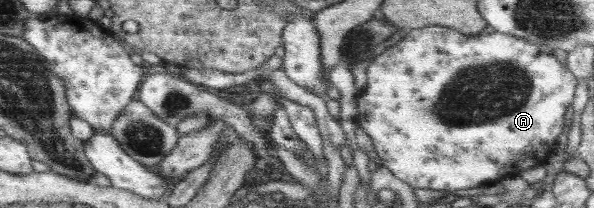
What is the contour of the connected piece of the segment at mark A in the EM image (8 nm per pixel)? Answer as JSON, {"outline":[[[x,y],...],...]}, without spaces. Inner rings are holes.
{"outline":[[[440,25],[411,29],[410,32],[406,32],[402,40],[386,49],[382,54],[374,56],[374,60],[367,67],[366,74],[368,86],[360,91],[357,98],[358,116],[355,121],[357,126],[373,140],[383,166],[396,178],[414,188],[444,191],[476,188],[485,183],[498,181],[509,175],[518,175],[529,168],[546,164],[551,151],[558,147],[558,138],[564,128],[564,114],[574,101],[574,90],[577,84],[577,78],[566,65],[560,63],[554,55],[539,51],[538,45],[530,41],[515,36],[506,36],[496,31],[492,34],[482,32],[477,35],[465,35],[453,28]]]}

